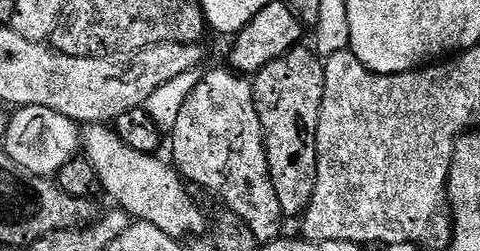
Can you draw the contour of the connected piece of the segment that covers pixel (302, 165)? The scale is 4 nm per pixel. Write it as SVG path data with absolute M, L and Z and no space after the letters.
M295 48L272 60L252 78L254 107L262 125L272 188L276 188L276 200L280 200L287 219L306 213L316 188L316 132L326 75L323 59L313 49L302 49Z

